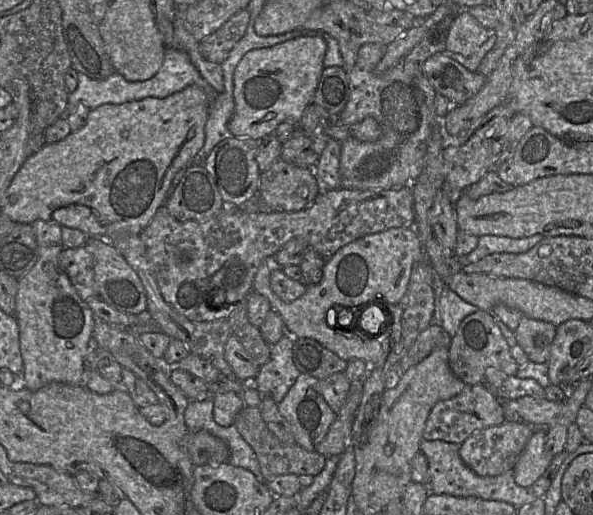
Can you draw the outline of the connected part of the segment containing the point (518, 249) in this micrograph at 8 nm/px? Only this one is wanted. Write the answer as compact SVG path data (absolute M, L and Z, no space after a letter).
M535 234L526 238L483 235L479 237L477 247L461 259L462 265L475 263L494 253L522 254L533 248L544 238L545 236L542 234Z

